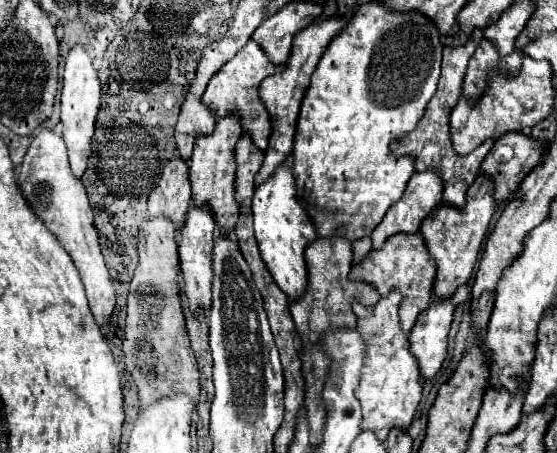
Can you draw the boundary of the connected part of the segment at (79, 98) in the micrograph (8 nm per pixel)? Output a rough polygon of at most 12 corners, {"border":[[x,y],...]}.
{"border":[[84,46],[68,52],[62,132],[72,174],[86,172],[100,80]]}

